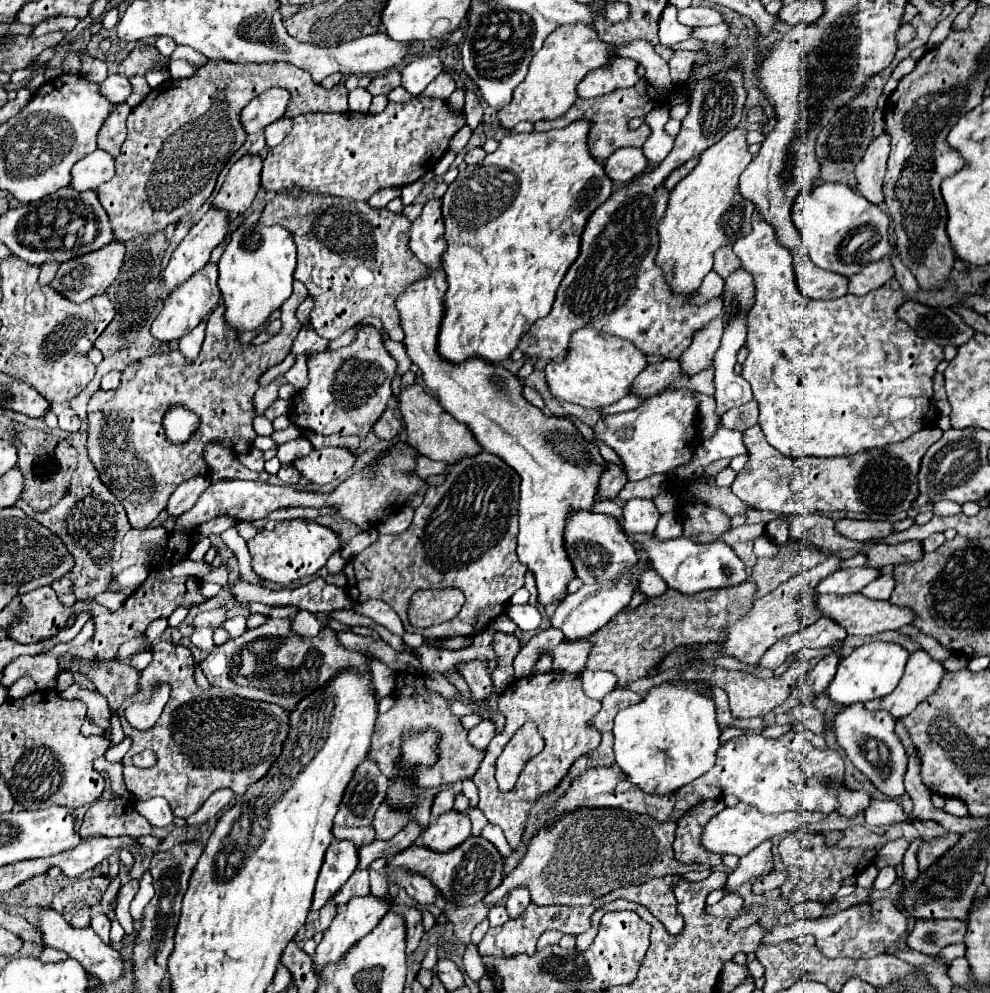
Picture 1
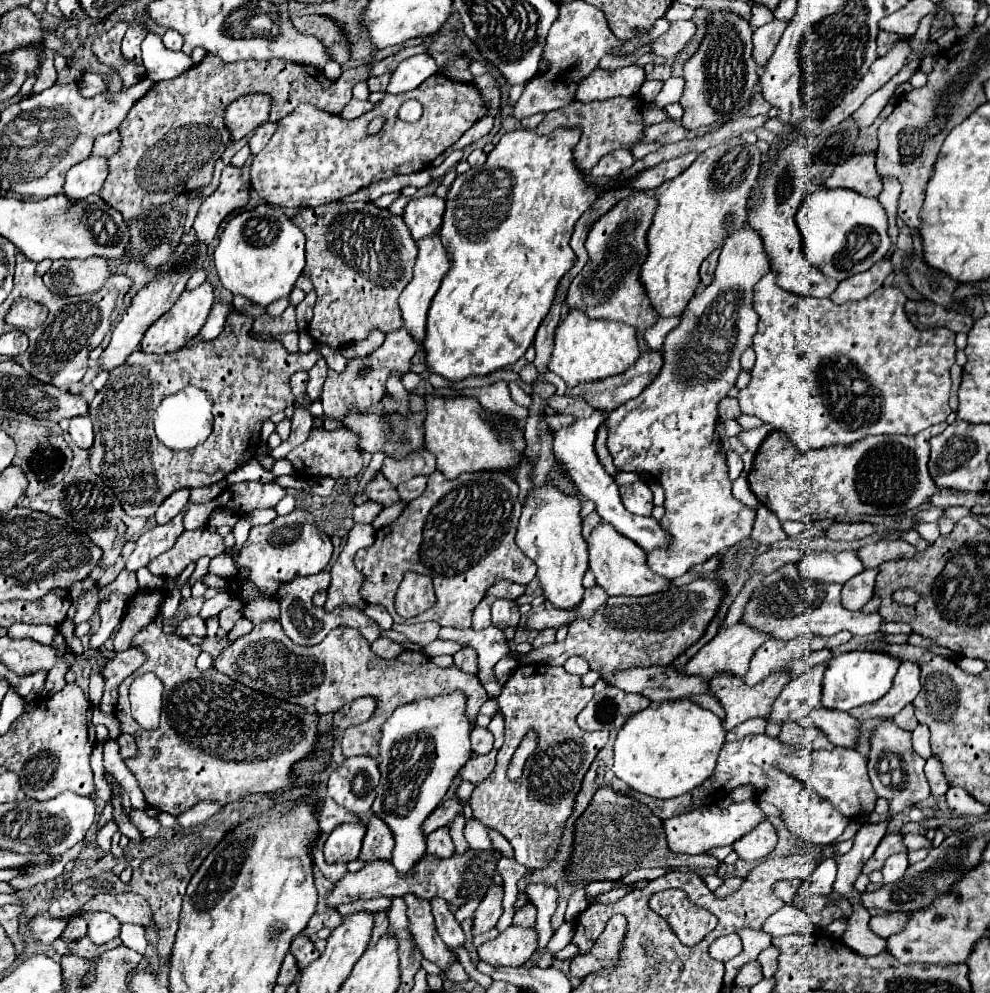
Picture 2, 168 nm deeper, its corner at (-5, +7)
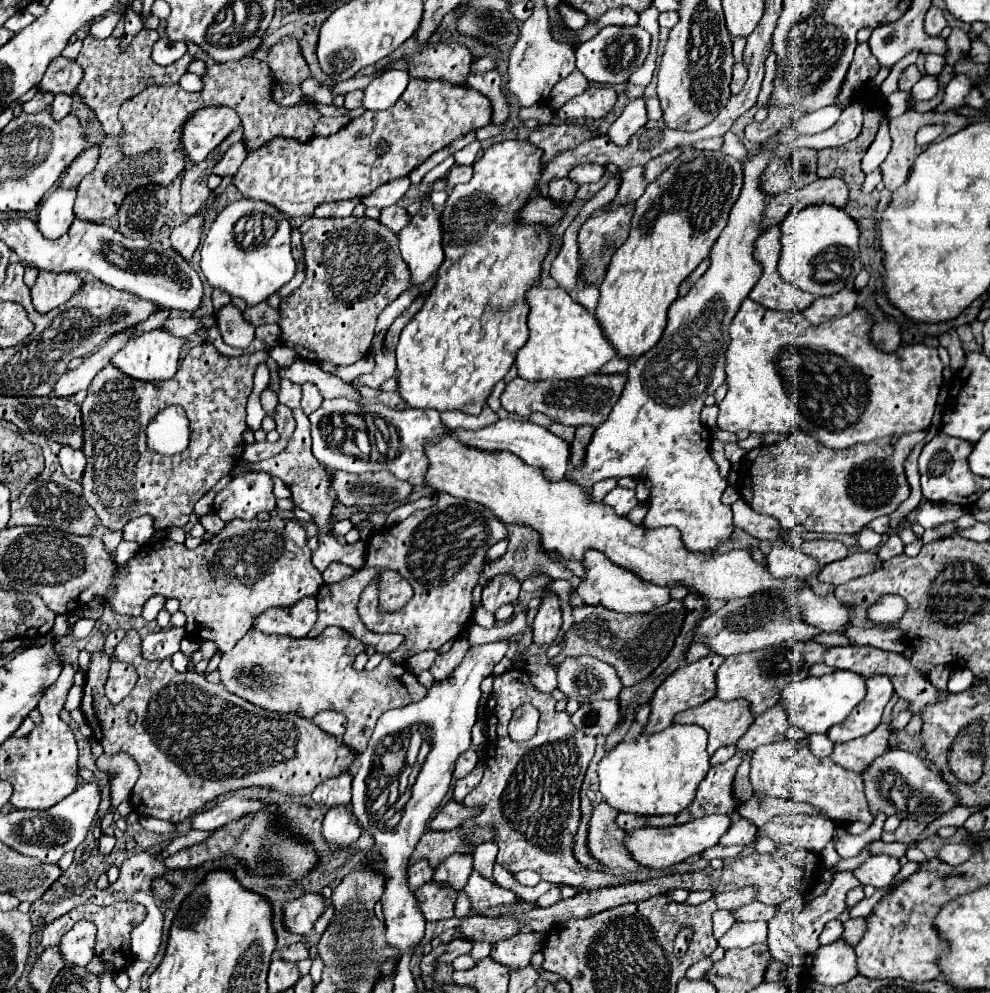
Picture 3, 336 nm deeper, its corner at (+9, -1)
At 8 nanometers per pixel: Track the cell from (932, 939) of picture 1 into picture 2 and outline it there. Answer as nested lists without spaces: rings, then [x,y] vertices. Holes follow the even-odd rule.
[[[892,912],[892,914],[886,914],[886,916],[872,916],[868,926],[878,936],[888,938],[890,934],[902,932],[902,928],[906,928],[910,916],[912,916],[910,912]]]

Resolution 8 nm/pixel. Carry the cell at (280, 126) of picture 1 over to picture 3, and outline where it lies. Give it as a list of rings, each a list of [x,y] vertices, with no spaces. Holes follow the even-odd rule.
[[[238,142],[236,146],[230,146],[230,148],[226,150],[226,154],[222,156],[222,160],[214,166],[212,174],[222,176],[222,178],[224,178],[224,176],[234,176],[246,156],[248,156],[248,152],[244,150],[244,142]]]

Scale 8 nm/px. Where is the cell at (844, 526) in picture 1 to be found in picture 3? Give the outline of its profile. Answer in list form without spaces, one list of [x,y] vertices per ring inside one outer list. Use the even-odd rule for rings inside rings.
[[[810,540],[810,542],[802,542],[798,552],[816,558],[816,562],[820,566],[826,566],[834,560],[842,560],[848,556],[848,548],[836,540]]]

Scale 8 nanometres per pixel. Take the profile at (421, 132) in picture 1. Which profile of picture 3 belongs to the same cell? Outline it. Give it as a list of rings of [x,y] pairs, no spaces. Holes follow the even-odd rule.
[[[410,78],[404,98],[392,110],[364,112],[332,136],[304,144],[276,138],[264,150],[248,154],[234,176],[234,186],[246,198],[272,202],[288,216],[312,216],[324,202],[364,198],[388,180],[408,176],[434,152],[490,122],[492,104],[482,92],[446,80]]]

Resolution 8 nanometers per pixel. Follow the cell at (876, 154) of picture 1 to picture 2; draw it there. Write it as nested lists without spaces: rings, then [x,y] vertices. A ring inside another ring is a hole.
[[[876,152],[856,154],[848,158],[824,182],[826,188],[848,188],[862,196],[878,196],[882,192],[882,178],[876,170]]]

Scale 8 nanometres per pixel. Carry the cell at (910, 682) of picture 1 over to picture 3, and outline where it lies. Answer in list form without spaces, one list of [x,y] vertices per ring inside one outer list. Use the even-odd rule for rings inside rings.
[[[884,676],[868,678],[864,700],[852,710],[852,714],[848,714],[848,718],[842,724],[832,726],[832,730],[828,730],[828,738],[834,744],[838,744],[838,742],[848,742],[870,734],[880,724],[882,710],[888,704],[892,694],[894,690],[892,690],[890,678],[884,678]]]

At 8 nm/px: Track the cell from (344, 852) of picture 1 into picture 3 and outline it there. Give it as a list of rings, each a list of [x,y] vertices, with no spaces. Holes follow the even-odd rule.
[[[334,806],[324,816],[322,834],[332,844],[332,850],[336,852],[340,848],[354,844],[362,834],[362,828],[358,826],[358,820],[350,806]]]

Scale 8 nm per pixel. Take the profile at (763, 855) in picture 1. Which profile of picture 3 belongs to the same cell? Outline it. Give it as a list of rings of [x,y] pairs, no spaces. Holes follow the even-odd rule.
[[[740,818],[736,822],[732,822],[732,826],[726,830],[726,834],[720,838],[720,844],[722,846],[734,846],[734,844],[748,844],[752,842],[756,834],[756,826],[746,820],[746,818]]]

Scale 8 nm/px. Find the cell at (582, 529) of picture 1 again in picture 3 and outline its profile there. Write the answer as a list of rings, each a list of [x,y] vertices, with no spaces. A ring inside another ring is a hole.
[[[590,550],[586,554],[584,566],[586,566],[586,580],[580,582],[580,586],[578,586],[578,596],[584,600],[584,604],[602,606],[602,608],[626,612],[626,614],[634,614],[634,612],[648,614],[650,610],[660,608],[670,600],[668,588],[660,588],[656,584],[644,582],[642,578],[636,578],[636,574],[632,574],[630,570],[612,566],[612,562],[608,562],[608,558],[604,558],[604,554],[600,554],[600,552]]]

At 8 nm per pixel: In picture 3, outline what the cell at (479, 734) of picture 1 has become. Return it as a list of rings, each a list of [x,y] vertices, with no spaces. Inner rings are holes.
[[[470,748],[470,750],[466,750],[458,760],[456,760],[456,768],[454,768],[454,778],[458,780],[458,778],[464,778],[466,774],[470,774],[472,770],[474,770],[474,766],[476,766],[476,762],[478,762],[478,754],[476,754],[476,750],[474,748]]]

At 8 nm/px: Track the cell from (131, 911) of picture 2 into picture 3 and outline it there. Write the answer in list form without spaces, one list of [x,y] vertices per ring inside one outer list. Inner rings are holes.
[[[116,902],[110,906],[96,906],[96,904],[80,904],[74,910],[70,910],[68,914],[64,914],[62,918],[54,920],[52,924],[48,924],[44,928],[44,936],[42,936],[42,946],[58,946],[62,936],[80,920],[88,920],[92,924],[96,924],[98,934],[96,934],[96,946],[94,946],[94,958],[88,962],[86,970],[94,976],[102,976],[104,972],[122,972],[126,970],[132,962],[132,950],[130,950],[130,932],[142,924],[142,920],[146,918],[146,908],[142,904],[136,902]]]

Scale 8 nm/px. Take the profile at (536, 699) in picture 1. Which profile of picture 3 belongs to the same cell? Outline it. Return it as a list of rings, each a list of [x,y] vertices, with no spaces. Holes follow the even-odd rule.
[[[512,668],[504,674],[494,674],[494,692],[488,698],[488,748],[486,772],[482,782],[464,798],[464,806],[484,806],[480,818],[466,822],[462,828],[476,830],[476,826],[494,826],[498,836],[496,862],[508,872],[536,870],[542,880],[552,884],[580,886],[584,890],[598,890],[618,886],[628,878],[614,876],[608,870],[592,870],[574,858],[574,838],[580,822],[580,786],[588,762],[596,750],[596,738],[578,732],[566,712],[554,710],[556,700],[550,694],[538,692],[528,672]],[[522,702],[530,702],[540,712],[540,724],[534,738],[528,742],[514,742],[508,736],[508,722],[512,710]]]

